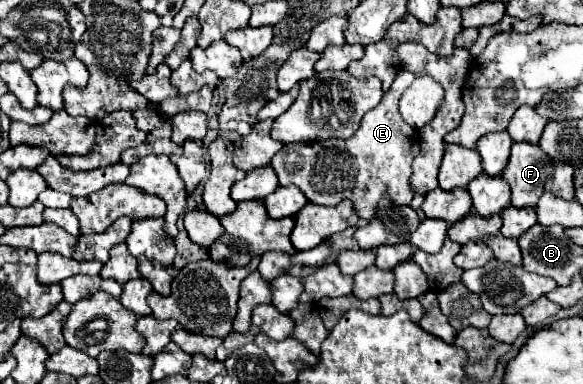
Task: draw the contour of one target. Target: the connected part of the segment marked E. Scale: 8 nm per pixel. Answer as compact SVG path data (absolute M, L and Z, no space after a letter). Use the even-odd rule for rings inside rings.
M401 70L387 94L383 94L379 106L363 116L359 130L347 138L329 138L321 142L291 142L285 144L273 158L271 168L279 176L281 186L295 184L307 196L309 202L321 206L337 206L341 200L351 200L367 222L377 208L383 194L389 194L395 202L409 206L415 192L411 188L411 162L419 154L419 134L399 114L399 98L411 86L413 74ZM369 184L369 200L367 200Z

